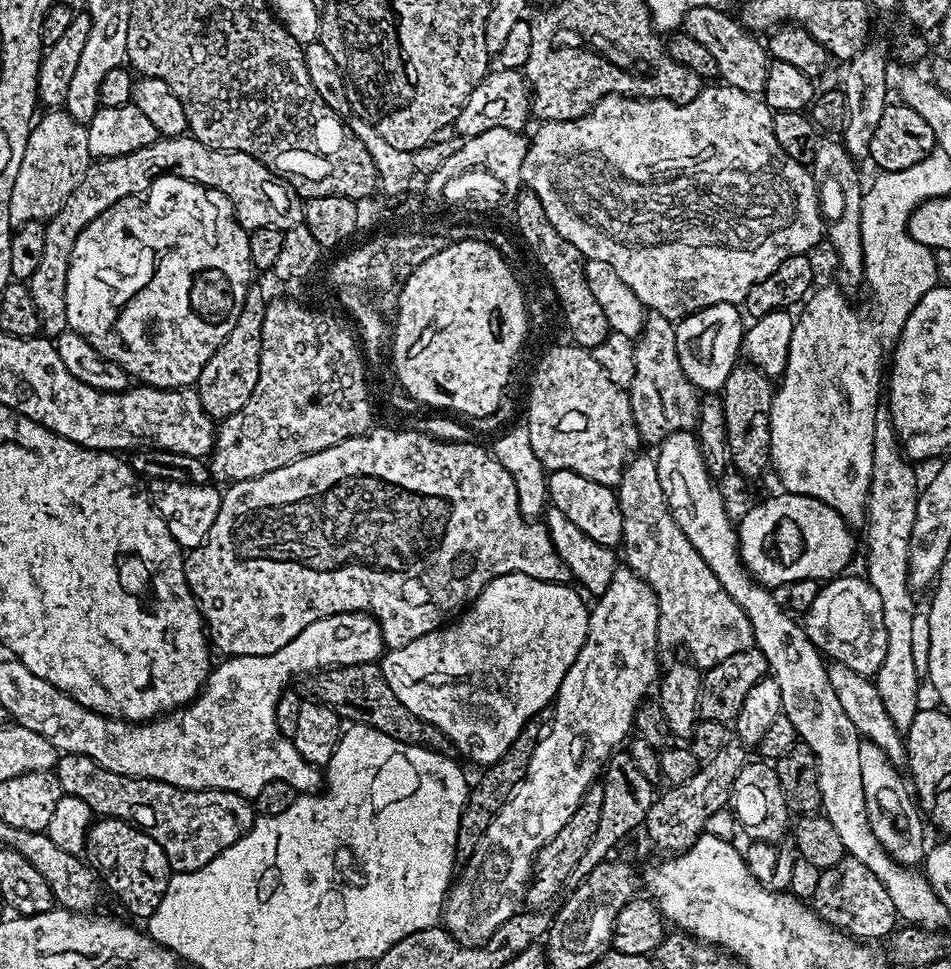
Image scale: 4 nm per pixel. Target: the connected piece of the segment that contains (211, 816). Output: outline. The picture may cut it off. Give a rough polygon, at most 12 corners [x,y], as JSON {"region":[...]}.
{"region":[[57,759],[65,796],[141,828],[173,873],[206,866],[257,817],[217,788]]}

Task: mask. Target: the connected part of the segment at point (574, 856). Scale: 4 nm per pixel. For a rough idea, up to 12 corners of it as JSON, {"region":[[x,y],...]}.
{"region":[[603,783],[532,863],[529,909],[555,905],[597,833]]}

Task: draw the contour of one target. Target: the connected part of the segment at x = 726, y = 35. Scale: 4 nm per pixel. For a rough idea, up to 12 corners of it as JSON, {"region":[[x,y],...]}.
{"region":[[698,6],[683,31],[719,79],[763,93],[770,53],[735,15]]}

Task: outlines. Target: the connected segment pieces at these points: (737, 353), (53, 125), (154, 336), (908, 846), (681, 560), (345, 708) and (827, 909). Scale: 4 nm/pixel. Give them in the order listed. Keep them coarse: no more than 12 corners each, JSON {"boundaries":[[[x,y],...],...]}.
{"boundaries":[[[715,304],[676,324],[689,384],[719,393],[741,359],[746,320]],[[64,110],[32,125],[10,222],[54,218],[94,160]],[[159,176],[94,218],[69,329],[195,385],[253,287],[213,188]],[[860,742],[858,767],[874,838],[919,865],[926,820],[905,773]],[[637,454],[618,485],[626,564],[656,595],[659,643],[701,670],[752,623],[690,546]],[[379,663],[303,677],[305,700],[349,725],[448,754],[438,726],[398,702]],[[858,858],[823,869],[810,901],[865,942],[898,924],[886,886]]]}

